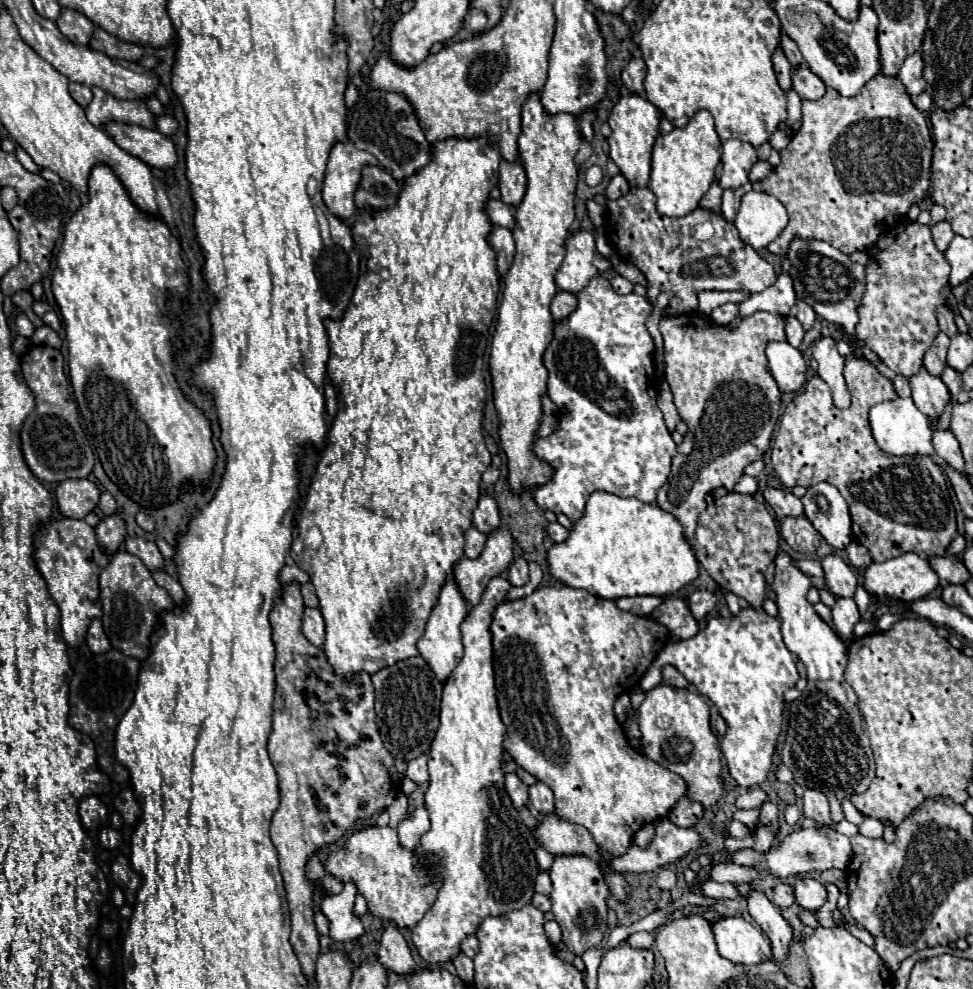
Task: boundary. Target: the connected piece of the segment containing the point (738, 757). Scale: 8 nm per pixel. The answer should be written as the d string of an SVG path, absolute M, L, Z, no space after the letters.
M747 608L733 618L711 618L691 640L669 642L639 684L647 692L661 684L661 668L665 664L675 666L717 706L727 722L721 750L737 784L751 788L759 786L771 770L771 756L783 722L783 692L799 680L795 660L797 656L783 644L779 620L767 616L763 610Z

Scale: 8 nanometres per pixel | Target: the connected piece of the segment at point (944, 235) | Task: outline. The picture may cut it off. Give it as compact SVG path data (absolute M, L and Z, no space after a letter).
M947 220L937 222L937 224L931 228L931 232L933 232L933 240L935 240L937 248L939 248L941 252L945 252L947 246L949 246L949 242L951 242L953 236L955 236L953 230L951 230L951 224L949 224Z

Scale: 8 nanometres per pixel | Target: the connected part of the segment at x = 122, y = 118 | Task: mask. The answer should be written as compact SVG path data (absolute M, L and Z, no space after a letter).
M93 88L93 100L85 108L85 114L87 120L97 128L103 128L109 122L155 128L155 116L147 104L141 104L139 100L115 100L101 88Z

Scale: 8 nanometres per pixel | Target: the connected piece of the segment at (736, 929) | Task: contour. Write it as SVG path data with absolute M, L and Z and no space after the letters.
M723 916L711 924L717 950L737 964L761 964L771 960L767 936L743 916Z

